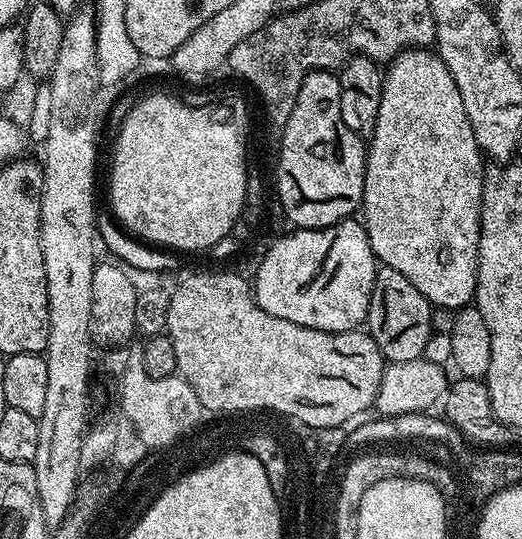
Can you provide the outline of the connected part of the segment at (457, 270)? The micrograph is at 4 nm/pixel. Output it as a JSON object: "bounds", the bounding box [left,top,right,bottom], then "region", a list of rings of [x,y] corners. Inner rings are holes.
{"bounds":[359,48,486,310],"region":[[[406,48],[398,52],[392,60],[388,61],[383,72],[379,116],[375,118],[375,126],[367,140],[365,181],[363,182],[363,198],[359,212],[363,217],[365,233],[371,242],[374,256],[384,267],[399,270],[399,274],[403,274],[403,278],[407,278],[407,282],[411,282],[411,286],[415,286],[415,290],[419,290],[419,294],[423,294],[423,298],[427,298],[434,308],[445,307],[454,310],[463,308],[472,305],[477,294],[481,195],[483,194],[483,178],[486,170],[486,165],[481,164],[481,160],[483,161],[483,153],[471,130],[467,110],[463,110],[463,97],[459,95],[459,86],[455,86],[455,78],[451,78],[451,70],[447,70],[441,57],[437,55],[436,51],[429,48]]]}

